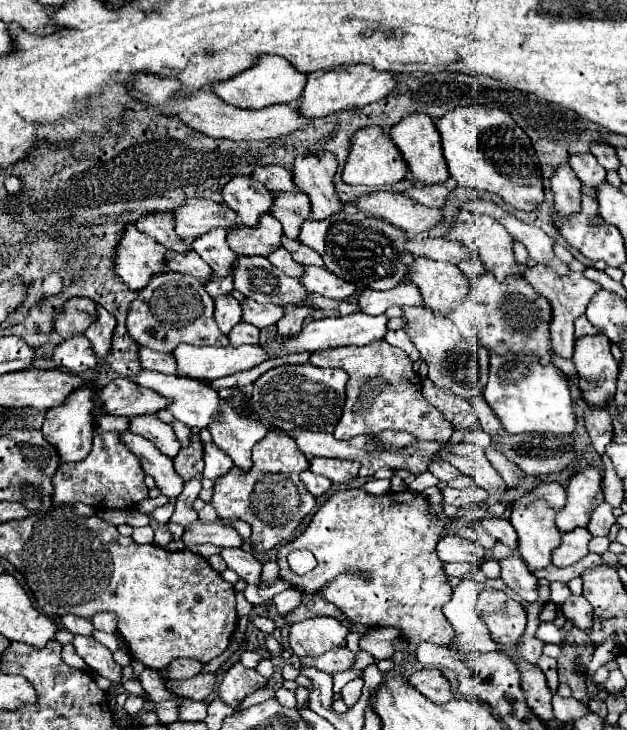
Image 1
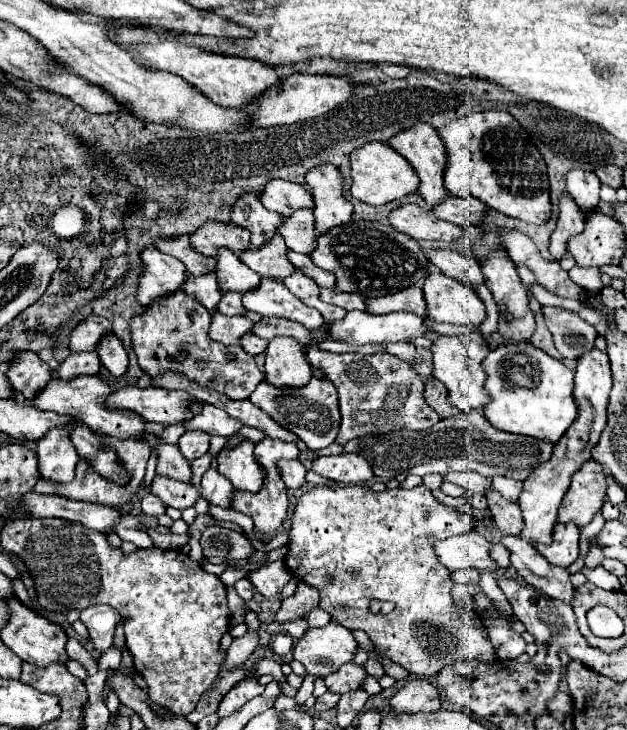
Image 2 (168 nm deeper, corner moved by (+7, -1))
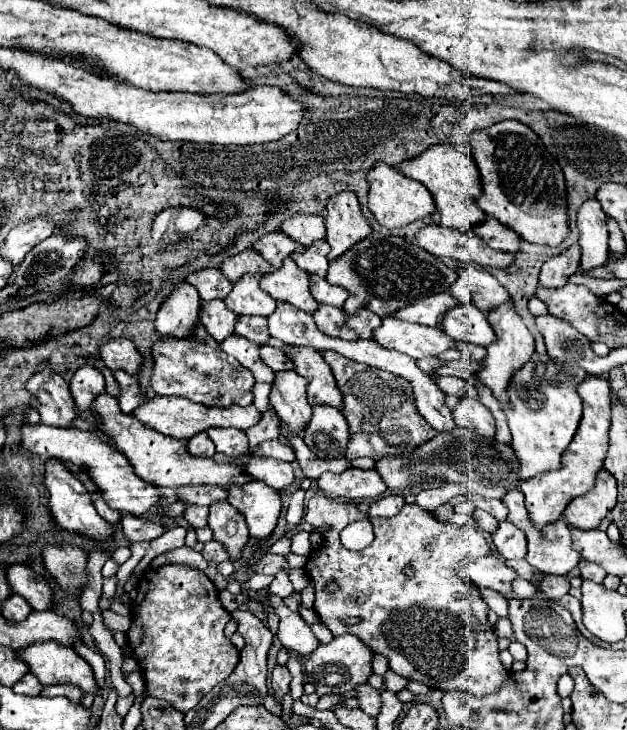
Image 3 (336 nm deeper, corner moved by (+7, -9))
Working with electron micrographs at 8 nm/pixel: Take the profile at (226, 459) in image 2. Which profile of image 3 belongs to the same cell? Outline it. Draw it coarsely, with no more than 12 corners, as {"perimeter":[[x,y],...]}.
{"perimeter":[[263,481],[229,487],[227,501],[249,535],[265,541],[277,527],[281,497]]}

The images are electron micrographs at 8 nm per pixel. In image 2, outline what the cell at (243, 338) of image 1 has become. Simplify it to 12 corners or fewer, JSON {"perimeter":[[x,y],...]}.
{"perimeter":[[253,333],[243,335],[241,347],[249,355],[259,355],[269,341]]}

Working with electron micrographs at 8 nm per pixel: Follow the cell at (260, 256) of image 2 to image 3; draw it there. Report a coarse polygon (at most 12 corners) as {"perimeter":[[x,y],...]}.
{"perimeter":[[291,259],[261,277],[261,289],[275,301],[313,313],[309,275]]}

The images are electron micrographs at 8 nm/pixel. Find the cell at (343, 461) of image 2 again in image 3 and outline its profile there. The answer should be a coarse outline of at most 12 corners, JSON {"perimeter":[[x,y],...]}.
{"perimeter":[[377,471],[323,473],[331,497],[375,499],[387,491]]}

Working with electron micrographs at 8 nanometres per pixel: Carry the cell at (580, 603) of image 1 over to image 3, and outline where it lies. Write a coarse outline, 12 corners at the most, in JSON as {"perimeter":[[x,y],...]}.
{"perimeter":[[541,575],[541,595],[561,599],[569,593],[563,575]]}

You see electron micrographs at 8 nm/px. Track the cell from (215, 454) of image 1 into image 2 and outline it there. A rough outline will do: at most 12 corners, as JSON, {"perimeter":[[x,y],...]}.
{"perimeter":[[215,467],[201,479],[201,495],[211,503],[229,507],[233,495]]}

